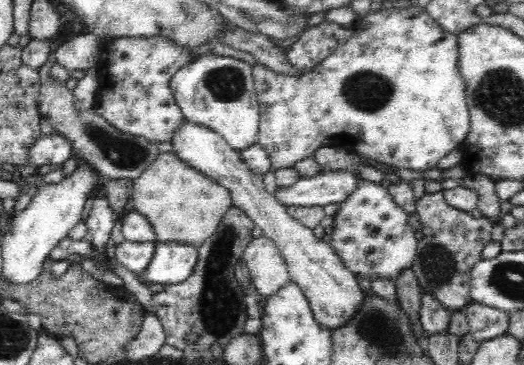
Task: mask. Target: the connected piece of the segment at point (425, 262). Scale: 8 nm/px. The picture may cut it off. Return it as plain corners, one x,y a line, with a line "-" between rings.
442,191
425,193
416,201
416,213
421,221
423,238
418,241
414,272
420,289
425,289
450,310
463,310
470,302
470,272
472,266
484,260
484,247
492,240
491,228
495,221
487,217
473,218
468,212
453,208
447,203

